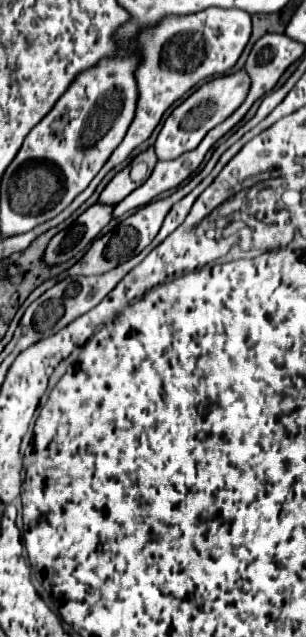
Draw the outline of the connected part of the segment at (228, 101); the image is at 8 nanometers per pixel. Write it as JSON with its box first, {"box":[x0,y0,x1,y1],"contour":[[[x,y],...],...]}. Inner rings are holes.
{"box":[155,70,249,160],"contour":[[[239,70],[235,74],[227,74],[227,76],[219,76],[207,84],[203,84],[199,90],[195,90],[187,100],[183,100],[173,112],[171,116],[165,120],[157,142],[155,142],[155,154],[157,160],[175,160],[181,154],[193,150],[199,146],[199,142],[205,138],[205,134],[215,128],[217,124],[221,124],[225,118],[229,118],[245,100],[247,92],[249,92],[249,76],[245,70]]]}

